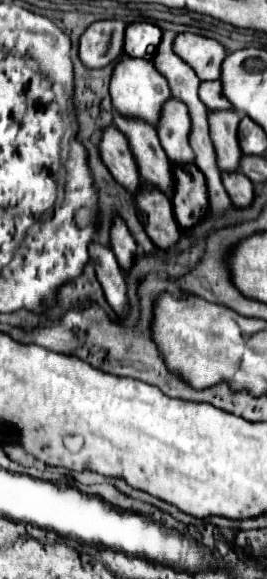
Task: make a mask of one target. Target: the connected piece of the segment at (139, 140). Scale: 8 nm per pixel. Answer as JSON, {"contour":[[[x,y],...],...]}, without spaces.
{"contour":[[[115,114],[115,126],[127,136],[143,182],[171,196],[171,162],[163,146],[159,146],[157,130],[147,126],[143,120],[125,118],[121,114]]]}

